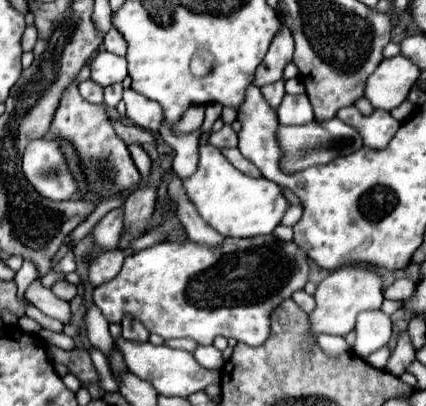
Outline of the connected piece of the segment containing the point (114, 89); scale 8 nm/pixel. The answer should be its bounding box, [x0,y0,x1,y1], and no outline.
[105,84,123,108]

